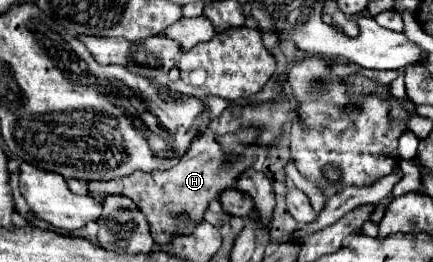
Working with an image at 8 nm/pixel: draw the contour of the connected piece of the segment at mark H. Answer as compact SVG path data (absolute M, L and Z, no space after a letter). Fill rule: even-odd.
M207 130L205 136L201 136L193 142L189 152L179 160L179 164L175 168L165 170L165 172L151 172L151 174L135 172L127 178L117 178L117 180L111 180L111 182L89 182L89 194L99 196L99 198L105 198L105 196L111 196L111 194L121 194L121 196L131 198L141 208L141 212L145 212L155 242L165 246L165 244L171 242L171 236L175 236L175 232L187 234L187 232L191 232L191 228L195 224L203 222L203 214L205 214L209 202L213 198L217 198L223 190L233 188L237 176L241 172L245 172L251 166L251 162L257 160L257 156L265 150L267 148L263 148L259 144L249 146L247 152L245 152L247 156L225 164L225 162L221 162L223 160L221 158L223 156L221 146L215 142L213 132ZM179 214L185 214L193 224L177 224L175 218Z

